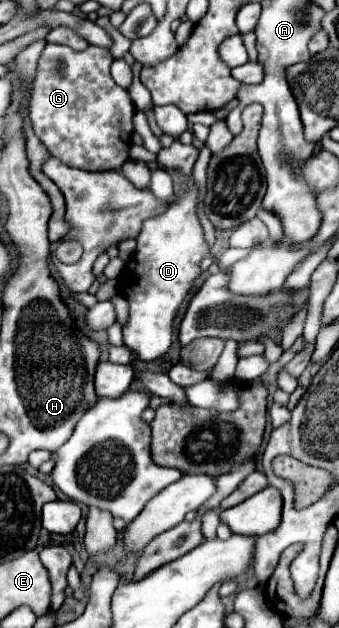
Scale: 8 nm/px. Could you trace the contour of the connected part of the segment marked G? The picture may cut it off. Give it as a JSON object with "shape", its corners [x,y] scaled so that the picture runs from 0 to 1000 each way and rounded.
{"shape":[[[139,68],[109,104],[109,119],[97,132],[97,154],[91,154],[91,196],[103,215],[139,234],[150,247],[180,253],[204,266],[251,269],[251,272],[333,272],[357,269],[369,256],[381,256],[381,228],[392,215],[392,183],[398,170],[375,148],[375,142],[351,139],[327,116],[322,104],[333,91],[316,78],[298,75],[257,75],[251,81],[215,81],[192,72]]]}

